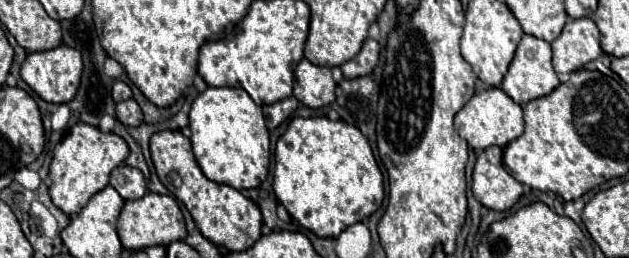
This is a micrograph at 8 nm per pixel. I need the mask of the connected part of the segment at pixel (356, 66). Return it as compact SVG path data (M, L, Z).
M367 38L361 52L353 60L345 62L341 66L341 72L345 78L359 78L359 76L371 74L373 68L377 66L377 62L379 62L379 44L371 38Z

